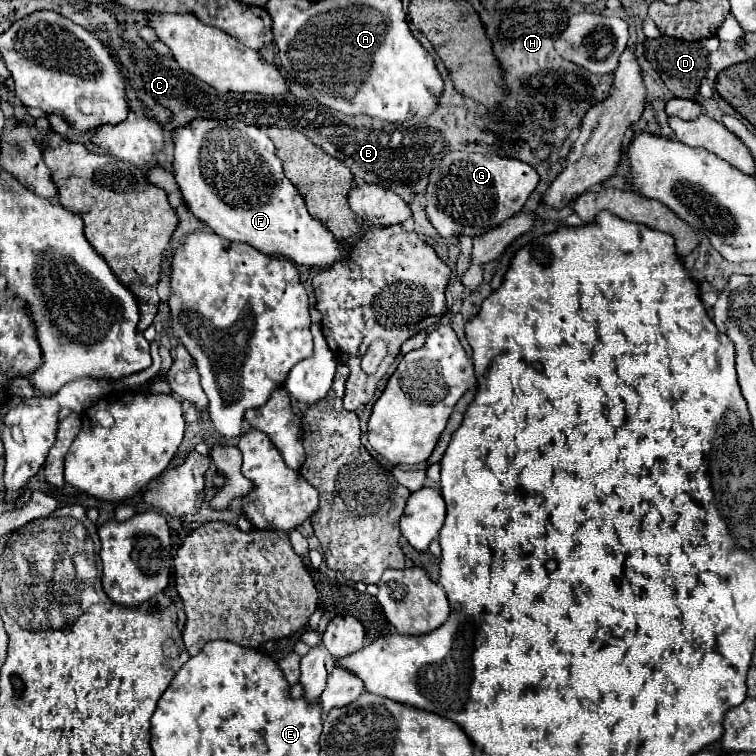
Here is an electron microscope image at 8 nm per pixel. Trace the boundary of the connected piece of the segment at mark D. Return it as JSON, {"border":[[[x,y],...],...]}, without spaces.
{"border":[[[654,38],[654,40],[646,40],[644,42],[644,54],[646,60],[656,66],[656,60],[660,60],[660,78],[664,80],[666,88],[680,98],[694,98],[694,94],[698,92],[700,80],[706,76],[706,68],[708,68],[708,50],[702,46],[702,42],[682,42],[682,40],[674,40],[674,38]]]}

